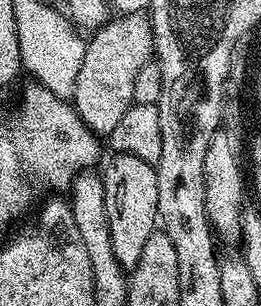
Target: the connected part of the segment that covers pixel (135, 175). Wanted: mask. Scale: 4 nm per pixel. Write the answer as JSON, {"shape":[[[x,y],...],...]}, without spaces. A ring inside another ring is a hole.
{"shape":[[[109,152],[109,157],[103,158],[104,190],[106,191],[106,223],[110,227],[110,247],[114,247],[114,259],[126,271],[131,271],[138,263],[142,247],[151,233],[158,229],[156,208],[158,207],[158,179],[156,178],[155,164],[146,159],[138,159],[138,155],[129,153]]]}

